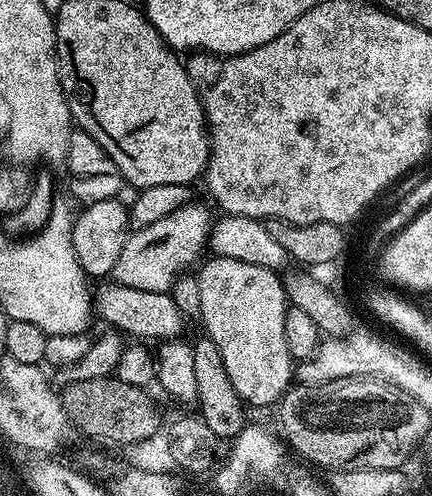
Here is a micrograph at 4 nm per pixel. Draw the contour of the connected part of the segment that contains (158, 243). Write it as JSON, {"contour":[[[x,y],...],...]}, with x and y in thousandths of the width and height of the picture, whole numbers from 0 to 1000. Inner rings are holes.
{"contour":[[[433,409],[398,433],[380,433],[352,450],[352,458],[313,462],[287,490],[287,506],[278,506],[278,522],[269,522],[269,538],[259,552],[262,565],[275,567],[287,579],[315,579],[315,587],[361,587],[394,591],[410,571],[412,556],[438,534],[456,536],[472,504],[479,500],[491,438],[468,413]],[[461,516],[461,518],[458,518]]]}

